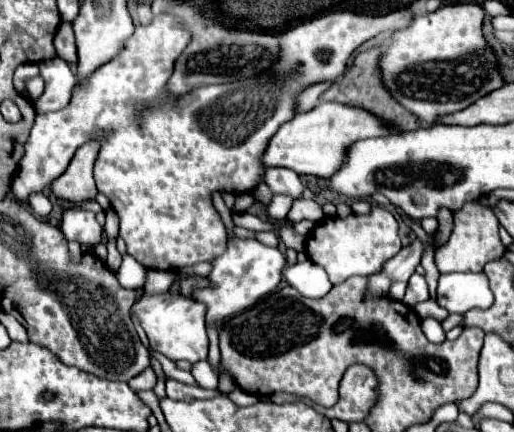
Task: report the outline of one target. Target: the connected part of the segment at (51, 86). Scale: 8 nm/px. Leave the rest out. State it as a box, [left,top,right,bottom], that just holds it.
[34,59,76,113]

